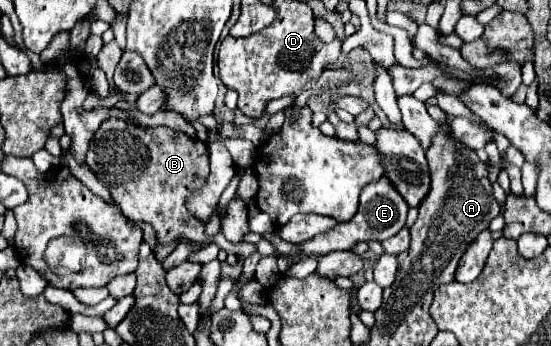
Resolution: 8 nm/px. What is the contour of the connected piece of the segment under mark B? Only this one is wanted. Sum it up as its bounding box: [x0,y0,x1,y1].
[87,119,209,243]

